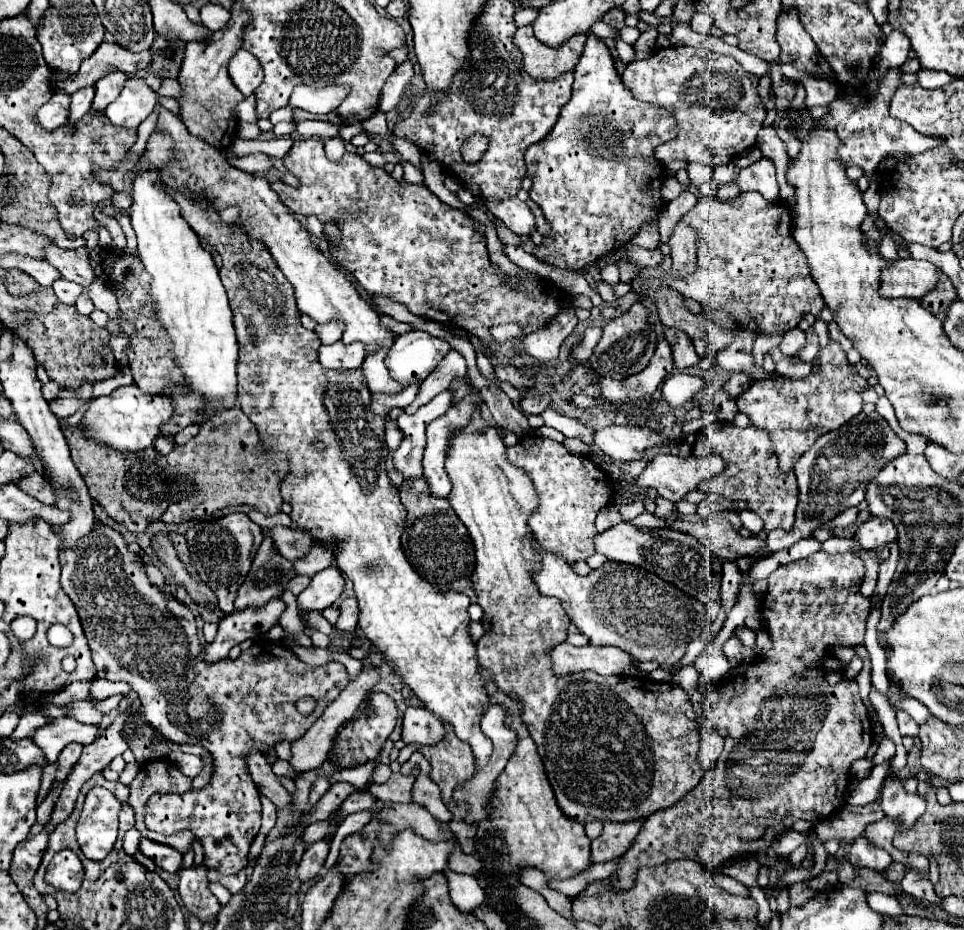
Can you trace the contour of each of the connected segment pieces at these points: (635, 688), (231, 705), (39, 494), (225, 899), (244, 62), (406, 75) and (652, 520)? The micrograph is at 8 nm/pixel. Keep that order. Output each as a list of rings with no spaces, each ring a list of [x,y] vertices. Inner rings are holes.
[[[480,408],[474,412],[470,426],[464,426],[450,438],[450,450],[444,462],[446,474],[452,480],[448,502],[468,528],[474,544],[476,568],[472,574],[472,588],[478,604],[484,608],[486,634],[480,638],[478,656],[484,670],[490,672],[494,684],[504,692],[514,692],[524,710],[522,722],[528,726],[538,754],[544,760],[550,786],[556,794],[560,810],[582,824],[592,818],[600,822],[634,822],[646,820],[656,810],[666,810],[682,800],[704,776],[700,768],[700,732],[688,694],[676,684],[656,684],[640,676],[600,676],[596,672],[578,672],[556,678],[552,672],[550,650],[566,642],[570,618],[558,598],[538,594],[534,586],[534,570],[538,570],[538,554],[532,546],[532,530],[528,526],[530,514],[538,508],[538,496],[528,474],[506,458],[506,446],[496,426],[482,420]]]
[[[96,524],[94,530],[92,530],[92,534],[86,536],[86,538],[82,538],[82,542],[78,542],[78,546],[76,546],[74,550],[70,550],[70,548],[66,548],[66,546],[62,548],[62,580],[66,580],[66,584],[72,584],[72,582],[74,582],[74,576],[76,576],[76,586],[62,586],[62,588],[64,588],[64,592],[70,596],[70,600],[74,602],[74,606],[76,606],[76,610],[78,610],[78,614],[80,614],[80,620],[82,620],[82,626],[84,626],[84,634],[86,634],[86,638],[88,638],[90,650],[92,650],[92,660],[94,660],[94,664],[96,664],[96,668],[98,668],[98,678],[106,678],[106,680],[114,680],[114,682],[116,682],[116,680],[122,680],[122,682],[130,684],[130,688],[138,694],[138,698],[140,698],[140,702],[142,702],[142,712],[144,712],[146,722],[148,722],[150,726],[154,726],[168,742],[172,742],[172,744],[198,744],[198,746],[202,746],[204,750],[208,750],[208,752],[214,756],[214,774],[212,774],[210,782],[208,782],[202,790],[190,790],[184,794],[154,794],[154,796],[146,802],[146,828],[148,828],[148,830],[154,830],[154,832],[160,832],[160,834],[166,834],[166,836],[176,834],[176,832],[182,832],[182,830],[190,830],[190,832],[196,836],[196,840],[202,844],[202,848],[204,848],[206,868],[218,870],[218,872],[224,874],[224,876],[238,874],[238,872],[240,872],[242,868],[246,868],[246,864],[248,864],[250,846],[252,846],[252,842],[254,842],[254,838],[256,838],[256,834],[258,834],[258,830],[260,830],[260,812],[262,812],[260,792],[258,792],[258,788],[256,788],[256,784],[254,784],[250,772],[248,772],[248,764],[246,764],[248,752],[250,752],[250,750],[262,750],[262,748],[266,748],[266,746],[272,748],[272,746],[278,744],[278,742],[294,744],[298,738],[302,738],[302,734],[306,734],[306,730],[322,716],[322,710],[326,710],[326,706],[328,706],[330,702],[334,702],[336,696],[338,696],[338,694],[344,690],[344,686],[348,684],[350,676],[348,676],[346,668],[344,668],[340,662],[328,662],[328,664],[324,664],[324,666],[312,668],[312,666],[300,662],[288,648],[284,648],[284,646],[278,644],[278,642],[270,642],[270,648],[264,648],[264,646],[260,646],[260,644],[254,644],[252,648],[242,650],[242,654],[240,654],[238,660],[226,658],[226,660],[222,660],[222,662],[218,662],[218,664],[212,664],[212,666],[206,664],[206,662],[202,660],[202,646],[198,644],[198,632],[196,632],[196,622],[194,622],[192,612],[190,612],[184,604],[180,604],[176,598],[166,596],[156,584],[152,584],[152,582],[148,580],[146,570],[144,570],[144,562],[138,558],[138,554],[130,552],[130,550],[128,550],[128,542],[126,542],[114,528],[110,528],[110,526],[106,526],[106,524]],[[306,696],[310,696],[310,698],[316,700],[316,708],[314,708],[314,712],[308,714],[308,716],[300,714],[298,708],[296,708],[296,702],[298,702],[300,698],[306,698]]]
[[[34,472],[32,476],[26,476],[24,480],[20,480],[18,486],[20,486],[22,492],[30,494],[32,498],[38,498],[38,502],[42,502],[42,504],[46,504],[46,506],[52,506],[52,504],[56,502],[54,490],[52,490],[50,482],[44,480],[44,478],[42,478],[40,474],[36,474],[36,472]]]
[[[212,882],[212,884],[210,884],[210,892],[218,898],[218,902],[220,902],[222,906],[226,906],[226,904],[230,902],[230,898],[232,898],[232,894],[230,894],[222,884],[214,884],[214,882]]]
[[[244,48],[238,50],[234,58],[230,60],[228,72],[230,72],[232,82],[242,94],[252,94],[262,84],[262,76],[264,76],[260,62]]]
[[[404,60],[396,70],[386,81],[386,86],[382,90],[382,98],[380,98],[380,104],[378,110],[383,113],[390,112],[396,108],[404,94],[404,90],[410,84],[414,76],[414,68],[412,68],[412,62],[410,60]]]
[[[648,512],[640,514],[638,518],[634,518],[632,524],[634,524],[634,526],[648,526],[648,528],[670,528],[670,526],[672,526],[672,522],[658,520],[654,514],[648,514]]]

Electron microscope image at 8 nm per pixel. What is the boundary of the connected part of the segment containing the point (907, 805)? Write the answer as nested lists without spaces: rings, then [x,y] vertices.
[[[892,766],[888,768],[888,778],[884,780],[880,796],[882,810],[886,816],[902,820],[902,830],[908,830],[926,810],[926,800],[918,794],[906,792],[904,782],[892,774]]]

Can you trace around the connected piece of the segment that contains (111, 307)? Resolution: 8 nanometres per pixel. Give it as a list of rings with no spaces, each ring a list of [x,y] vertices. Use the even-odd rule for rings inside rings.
[[[98,278],[90,288],[88,288],[88,296],[92,298],[94,306],[102,312],[108,314],[108,318],[118,318],[118,300],[112,294],[110,286],[106,286],[106,282],[102,278]]]

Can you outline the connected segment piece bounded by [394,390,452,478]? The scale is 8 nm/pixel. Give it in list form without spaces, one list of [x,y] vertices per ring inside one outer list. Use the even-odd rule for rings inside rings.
[[[446,390],[446,392],[438,394],[432,402],[422,406],[416,414],[412,414],[412,416],[400,414],[396,418],[396,422],[404,434],[404,440],[398,446],[398,450],[394,452],[394,468],[400,474],[404,474],[404,478],[422,476],[422,452],[426,446],[424,430],[432,420],[446,414],[446,410],[450,408],[450,400],[452,400],[452,394]]]

